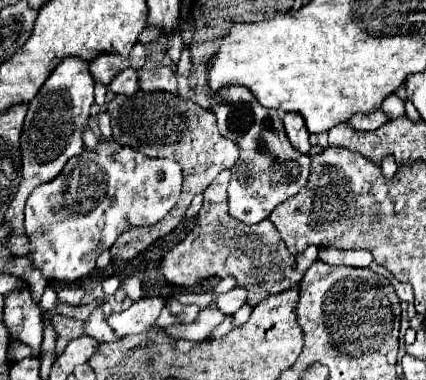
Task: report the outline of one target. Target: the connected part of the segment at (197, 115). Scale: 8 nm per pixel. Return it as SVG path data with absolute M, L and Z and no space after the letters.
M139 91L131 97L117 95L107 105L107 111L111 115L113 139L117 143L135 147L147 157L173 159L183 167L183 177L185 177L179 203L159 223L155 223L155 227L135 227L131 231L125 231L111 247L113 259L133 259L135 255L145 251L155 239L167 235L179 225L193 197L197 193L203 193L223 169L231 169L237 163L239 147L231 139L221 137L221 133L217 131L217 119L215 115L211 115L211 111L199 107L191 99L181 99L179 95L159 93L159 91L157 93Z

